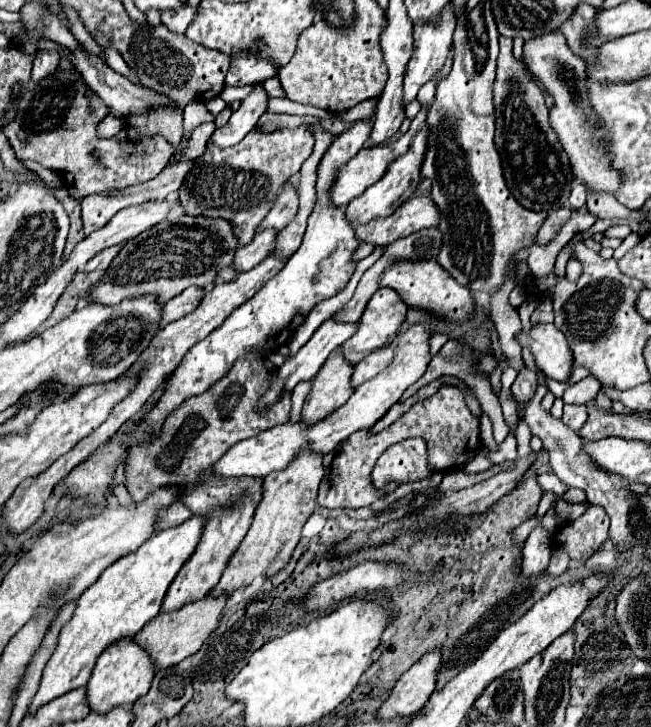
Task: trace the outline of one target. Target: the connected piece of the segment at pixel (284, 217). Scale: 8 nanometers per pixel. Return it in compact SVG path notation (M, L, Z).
M287 182L285 188L281 190L281 196L277 198L275 206L271 208L271 212L265 216L265 220L261 222L259 230L265 228L275 228L275 230L283 230L297 214L299 210L299 194L297 194L297 186L293 182Z

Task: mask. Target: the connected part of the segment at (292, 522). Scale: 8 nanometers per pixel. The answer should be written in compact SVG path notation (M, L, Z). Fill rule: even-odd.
M301 454L289 470L281 470L277 474L269 474L263 478L263 498L257 504L251 528L243 538L241 546L231 556L221 580L217 586L209 590L209 596L231 596L241 586L249 586L257 576L273 578L281 568L287 566L307 518L315 510L319 482L325 474L321 464L321 456L317 454Z

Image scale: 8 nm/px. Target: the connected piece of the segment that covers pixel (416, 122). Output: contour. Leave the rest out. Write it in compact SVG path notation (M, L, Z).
M422 105L421 110L412 120L407 134L403 134L399 140L385 142L385 144L371 146L371 148L361 148L361 150L359 150L359 154L357 154L357 156L347 164L347 166L343 166L343 168L339 170L339 174L337 174L337 182L335 182L335 186L333 186L333 194L331 194L333 202L337 202L339 206L347 206L353 198L357 198L359 194L363 194L369 186L373 186L375 182L379 182L379 180L385 176L385 172L387 172L387 168L391 166L391 162L393 162L393 160L397 160L401 154L405 154L405 152L409 150L409 146L411 146L411 138L416 136L418 127L421 123L426 121L426 110L426 106Z

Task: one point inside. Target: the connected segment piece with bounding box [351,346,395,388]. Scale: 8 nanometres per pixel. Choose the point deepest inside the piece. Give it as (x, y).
(371, 366)

